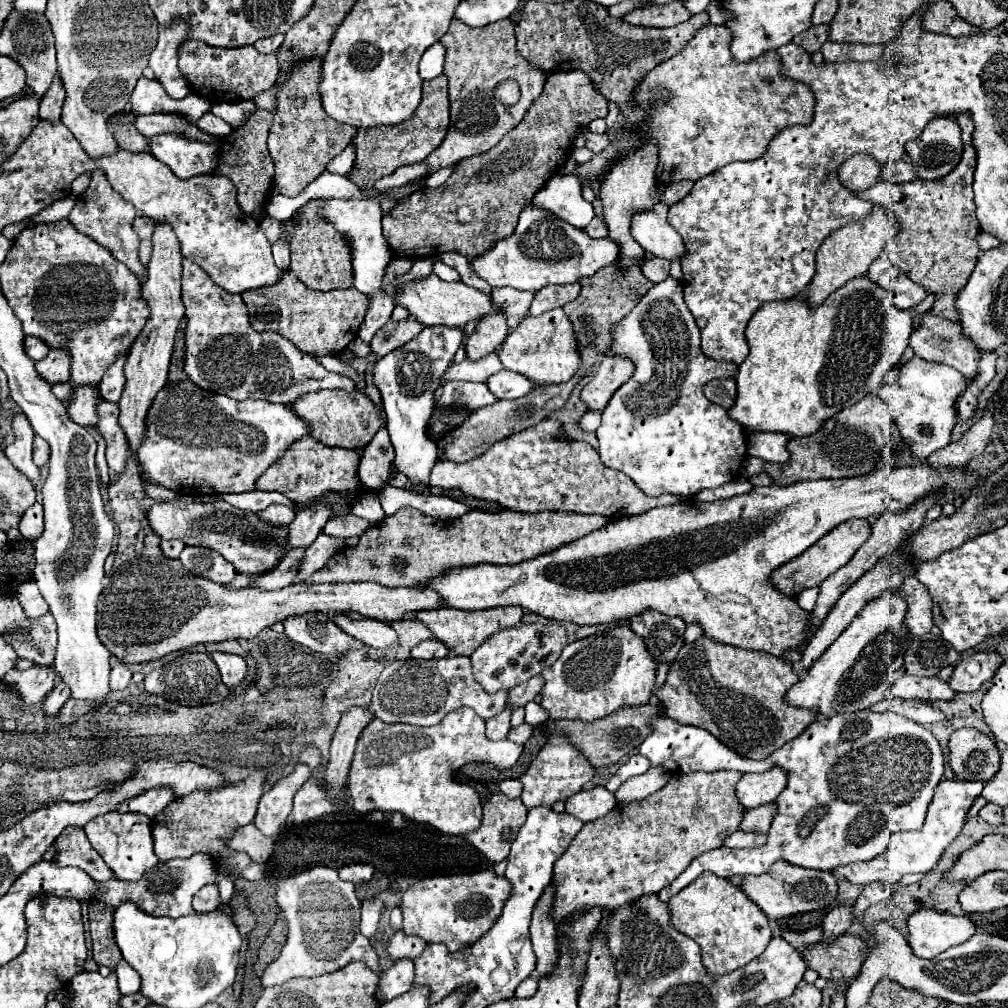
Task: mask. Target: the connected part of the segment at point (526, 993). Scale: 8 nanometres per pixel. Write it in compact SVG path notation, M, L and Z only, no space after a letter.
M528 977L528 979L524 979L520 985L518 985L518 989L516 989L516 997L532 997L534 993L538 991L538 981L534 979L534 977Z

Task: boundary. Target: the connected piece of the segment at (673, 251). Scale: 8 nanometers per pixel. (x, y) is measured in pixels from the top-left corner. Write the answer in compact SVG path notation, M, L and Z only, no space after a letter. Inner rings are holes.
M656 203L648 213L642 213L640 217L636 217L636 221L632 221L632 235L654 257L682 261L686 257L684 241L668 225L666 213L668 207L664 203Z

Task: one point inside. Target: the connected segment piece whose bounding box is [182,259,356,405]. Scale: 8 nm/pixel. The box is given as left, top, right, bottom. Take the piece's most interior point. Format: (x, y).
(224, 355)

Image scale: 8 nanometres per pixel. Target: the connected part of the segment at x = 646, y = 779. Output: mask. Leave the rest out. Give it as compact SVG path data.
M650 767L646 773L638 775L638 777L630 777L628 781L624 781L620 785L620 789L614 793L616 801L620 805L628 805L632 801L640 801L652 793L656 793L658 789L662 789L664 783L668 783L672 775L660 767Z

